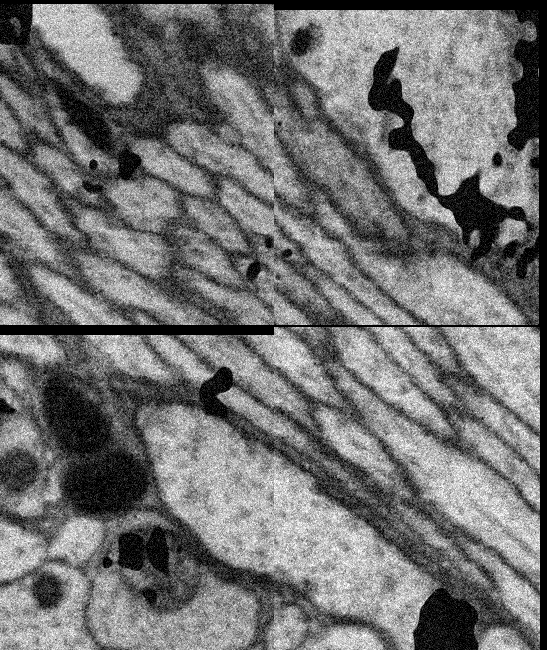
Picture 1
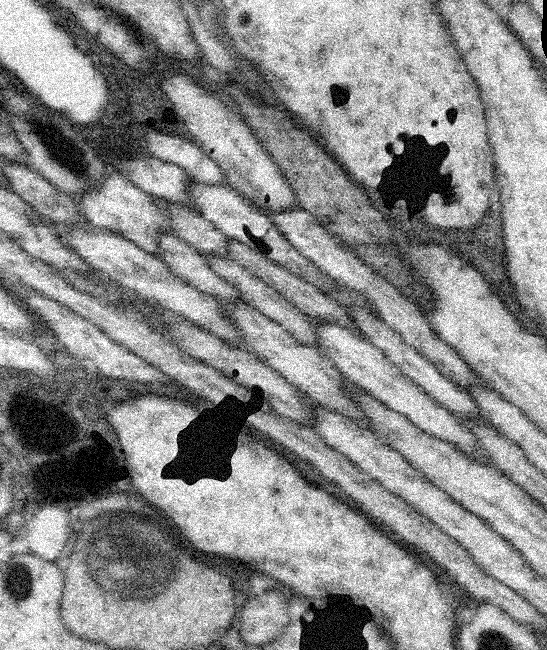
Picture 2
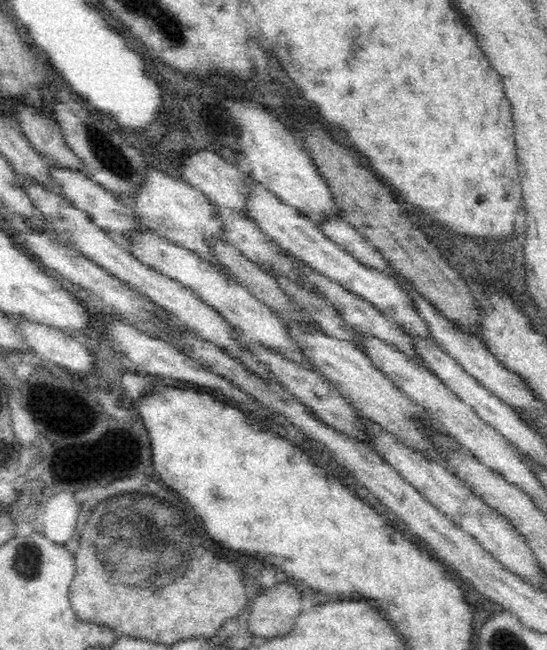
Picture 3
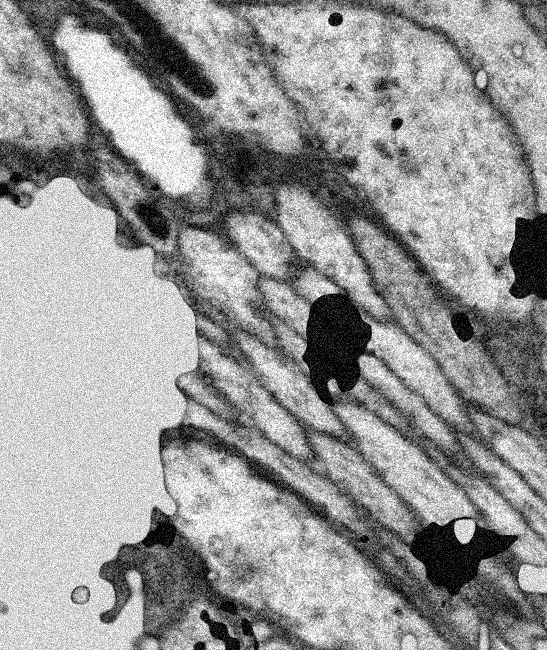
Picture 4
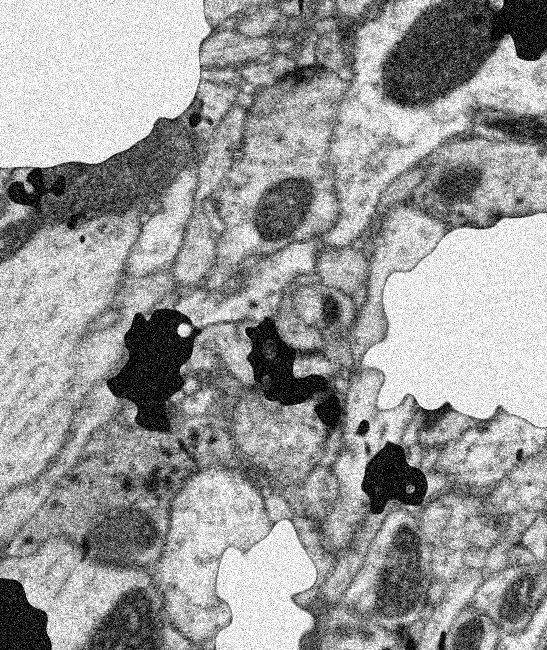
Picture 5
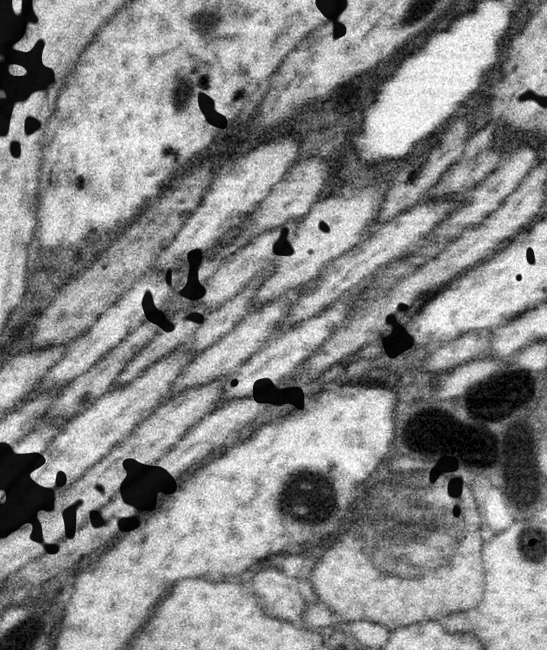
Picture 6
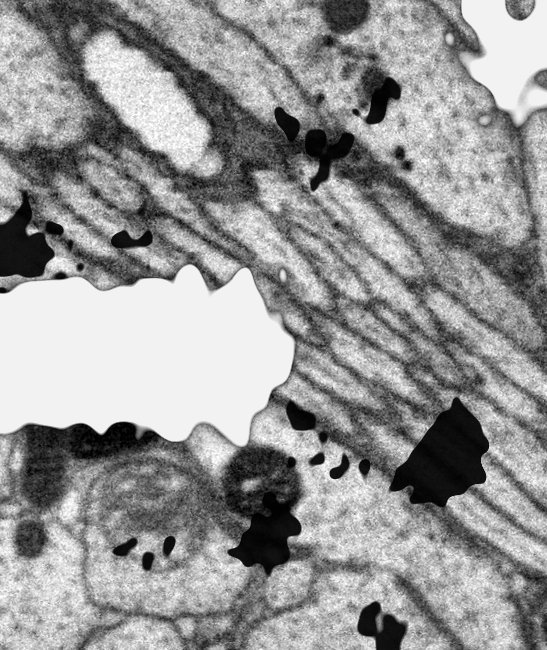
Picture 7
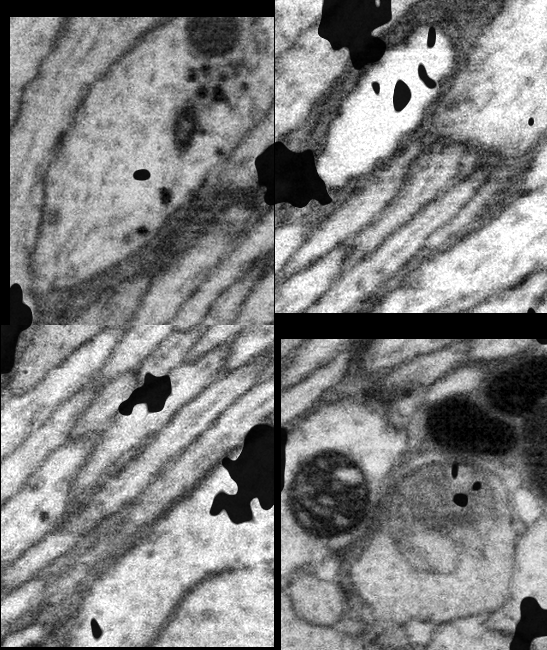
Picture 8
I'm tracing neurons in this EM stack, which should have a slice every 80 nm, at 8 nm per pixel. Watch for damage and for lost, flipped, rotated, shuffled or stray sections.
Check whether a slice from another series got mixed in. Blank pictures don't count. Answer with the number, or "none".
5

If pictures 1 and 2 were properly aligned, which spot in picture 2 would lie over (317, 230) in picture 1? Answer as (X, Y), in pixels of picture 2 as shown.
(277, 204)

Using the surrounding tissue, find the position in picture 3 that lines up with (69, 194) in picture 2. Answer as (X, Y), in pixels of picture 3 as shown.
(96, 177)

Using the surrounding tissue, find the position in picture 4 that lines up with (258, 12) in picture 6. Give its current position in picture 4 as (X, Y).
(339, 89)

